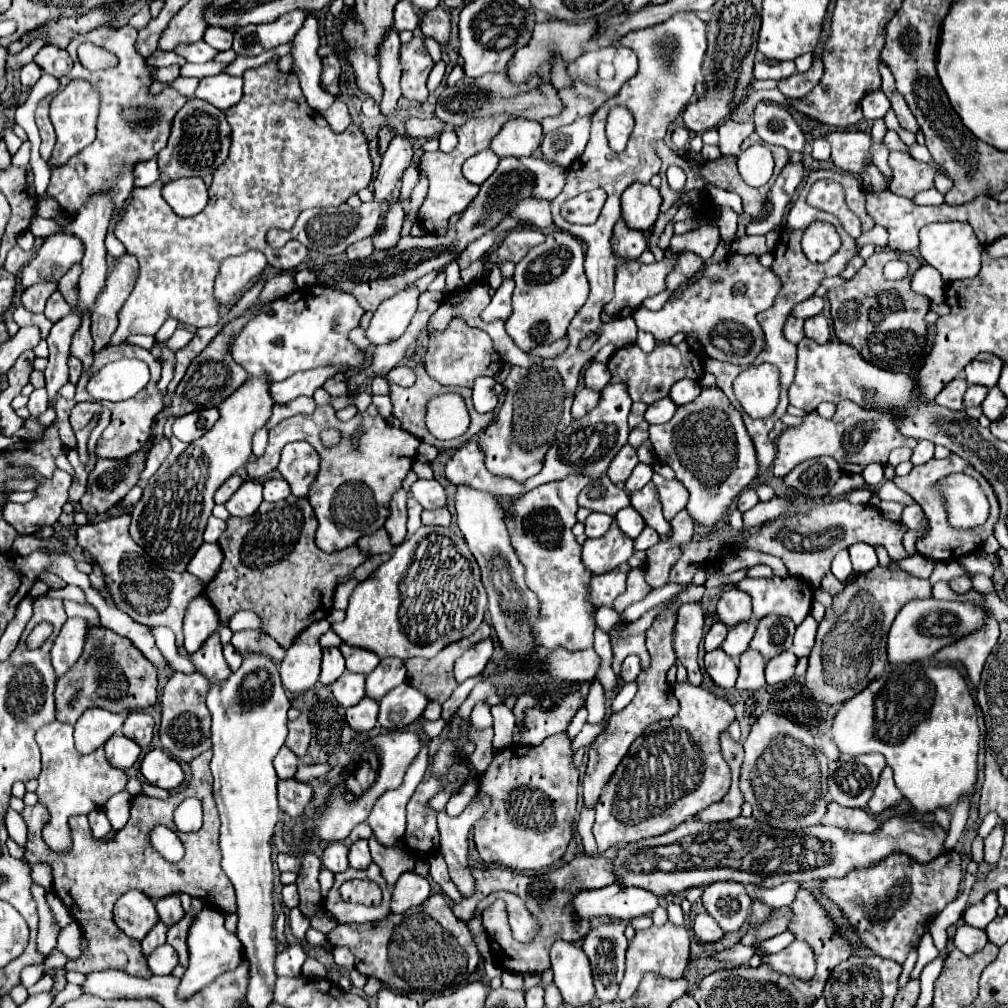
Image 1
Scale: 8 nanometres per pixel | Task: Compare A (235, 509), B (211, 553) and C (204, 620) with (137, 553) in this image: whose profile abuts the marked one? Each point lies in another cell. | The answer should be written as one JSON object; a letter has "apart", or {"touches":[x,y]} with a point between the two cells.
{"A":"apart","B":{"touches":[196,577]},"C":{"touches":[183,618]}}

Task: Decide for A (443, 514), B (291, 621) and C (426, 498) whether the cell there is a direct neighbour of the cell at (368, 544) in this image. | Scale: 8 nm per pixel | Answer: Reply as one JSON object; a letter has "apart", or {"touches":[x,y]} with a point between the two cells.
{"A":"apart","B":{"touches":[362,551]},"C":"apart"}

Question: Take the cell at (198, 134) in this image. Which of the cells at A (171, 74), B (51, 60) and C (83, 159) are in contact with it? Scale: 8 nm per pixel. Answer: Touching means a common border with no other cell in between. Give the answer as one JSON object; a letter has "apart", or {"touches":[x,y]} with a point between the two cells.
{"A":"apart","B":"apart","C":{"touches":[171,129]}}

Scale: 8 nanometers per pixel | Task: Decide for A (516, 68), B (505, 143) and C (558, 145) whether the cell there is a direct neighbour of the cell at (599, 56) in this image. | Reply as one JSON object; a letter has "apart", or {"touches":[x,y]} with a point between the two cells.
{"A":{"touches":[577,57]},"B":{"touches":[541,128]},"C":{"touches":[568,124]}}

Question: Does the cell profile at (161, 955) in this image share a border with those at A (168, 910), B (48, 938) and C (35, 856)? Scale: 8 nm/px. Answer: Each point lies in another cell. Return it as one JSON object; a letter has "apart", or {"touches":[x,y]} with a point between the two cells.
{"A":"apart","B":"apart","C":{"touches":[147,966]}}

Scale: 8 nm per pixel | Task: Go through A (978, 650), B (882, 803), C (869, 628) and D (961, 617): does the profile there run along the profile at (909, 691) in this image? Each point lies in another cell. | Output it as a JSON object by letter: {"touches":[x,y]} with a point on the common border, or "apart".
{"A":{"touches":[942,663]},"B":{"touches":[894,780]},"C":{"touches":[866,686]},"D":{"touches":[906,662]}}

